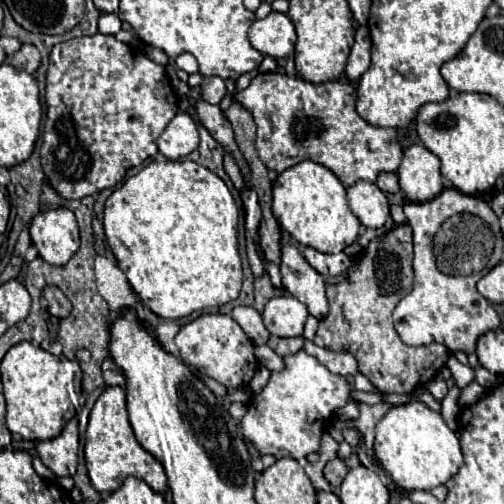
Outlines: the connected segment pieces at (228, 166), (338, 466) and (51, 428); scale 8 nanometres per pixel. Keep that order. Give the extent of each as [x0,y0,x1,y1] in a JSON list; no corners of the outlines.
[[223,151,243,193],[325,459,347,493],[1,341,82,441]]

